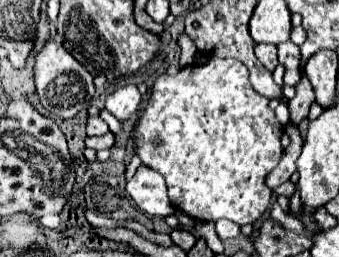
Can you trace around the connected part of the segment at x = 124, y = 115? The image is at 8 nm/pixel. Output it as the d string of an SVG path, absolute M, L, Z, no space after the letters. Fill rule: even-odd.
M126 85L116 89L112 95L106 99L106 109L118 119L118 121L128 121L130 117L136 115L138 105L140 105L140 91L136 85Z

